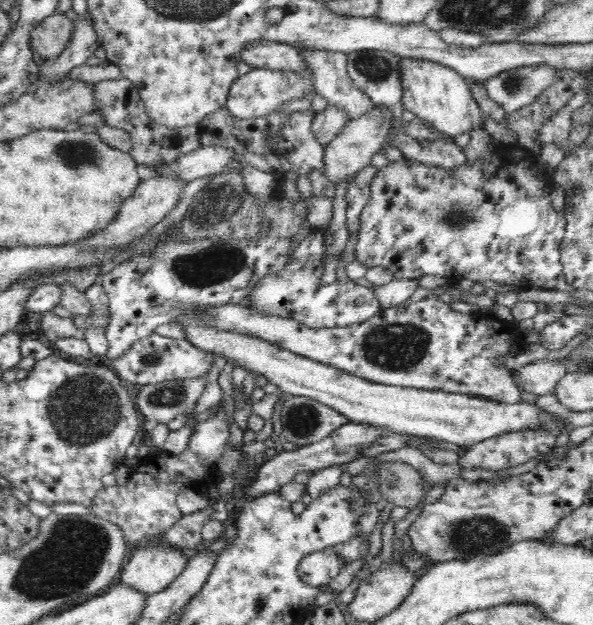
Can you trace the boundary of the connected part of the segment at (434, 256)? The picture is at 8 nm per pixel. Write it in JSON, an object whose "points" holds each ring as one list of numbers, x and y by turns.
{"points":[[497,144,494,147,495,156,487,160,479,160,475,164,467,162,462,168,446,169,439,166,425,165,419,161,408,160,404,157,399,161,389,162,381,168,371,184,371,202,364,206,360,216,360,227,357,232,358,240,355,245,355,259,359,264,369,268,380,266,391,273,396,280,422,279,425,276,435,277,437,281,456,283,463,279,474,282,493,281,502,284,514,284,520,290,537,287,544,290,559,290,561,292,574,292,574,289,566,282,561,263,560,243,566,232,567,219,563,210,557,212,551,205,549,195,551,186,545,185,535,176,531,176,531,156,527,152,519,152,519,148,502,148]]}

